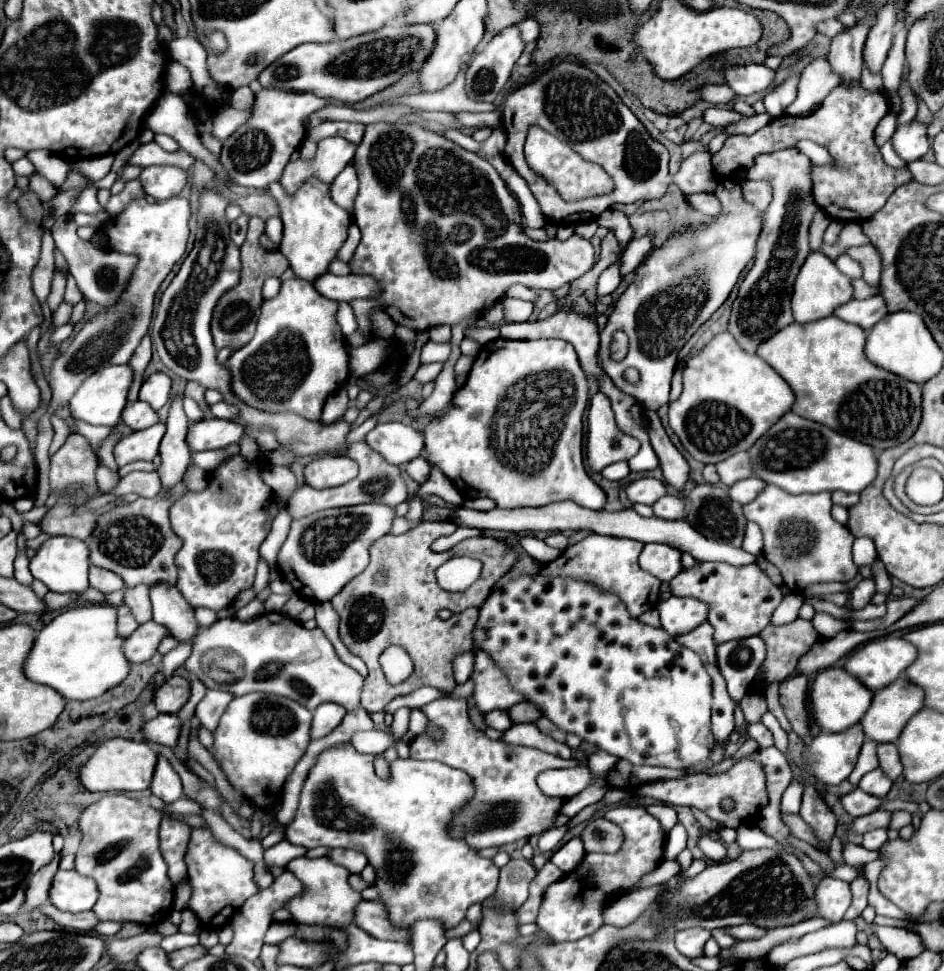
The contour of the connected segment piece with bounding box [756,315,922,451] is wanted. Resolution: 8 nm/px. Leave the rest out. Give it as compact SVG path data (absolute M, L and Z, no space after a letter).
M834 315L812 321L812 323L790 323L788 327L784 327L784 331L778 331L776 335L772 335L772 339L766 339L760 345L760 351L756 351L756 355L760 355L764 361L770 363L772 369L778 371L780 377L786 379L786 383L792 387L796 401L792 405L792 411L804 419L816 421L820 425L832 427L834 431L848 435L856 441L868 443L870 447L884 451L888 447L900 445L906 439L912 437L912 433L916 431L918 423L920 423L920 385L900 379L880 367L876 367L874 363L870 363L864 355L864 339L866 333L862 327L846 323Z

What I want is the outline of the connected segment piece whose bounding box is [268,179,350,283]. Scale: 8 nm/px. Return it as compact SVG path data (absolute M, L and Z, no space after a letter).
M314 179L302 185L300 191L292 197L286 195L282 185L278 183L272 183L268 187L268 193L276 197L282 211L282 223L284 223L282 243L294 245L294 249L280 249L280 251L290 261L290 267L296 273L296 277L314 283L320 275L328 273L332 259L338 259L338 249L342 247L350 227L350 215L330 199L328 185Z

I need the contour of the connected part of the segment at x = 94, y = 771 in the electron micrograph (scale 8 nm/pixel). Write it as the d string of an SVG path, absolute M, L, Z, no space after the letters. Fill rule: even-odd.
M130 739L102 741L90 759L80 767L80 781L88 791L146 791L152 781L156 751L148 743Z

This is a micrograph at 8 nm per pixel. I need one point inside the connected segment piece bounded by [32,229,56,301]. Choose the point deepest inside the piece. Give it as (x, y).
(42, 275)

